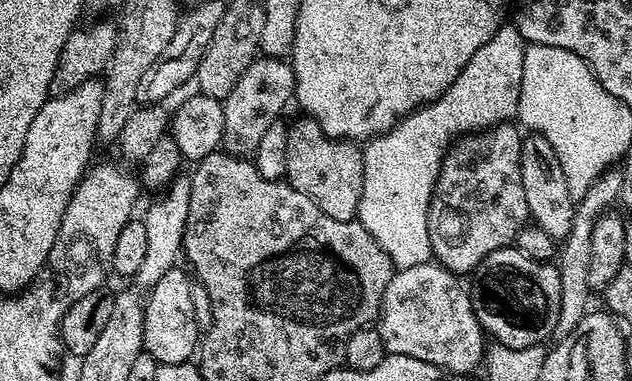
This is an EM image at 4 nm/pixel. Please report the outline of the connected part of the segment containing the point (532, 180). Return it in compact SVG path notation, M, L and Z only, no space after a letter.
M530 134L523 139L520 150L520 175L524 186L527 210L533 223L538 223L544 235L551 236L556 242L562 242L569 230L572 229L576 201L568 190L568 178L564 178L564 166L560 166L560 158L556 158L556 150L552 150L552 142L548 142L548 138L544 138L541 134Z

